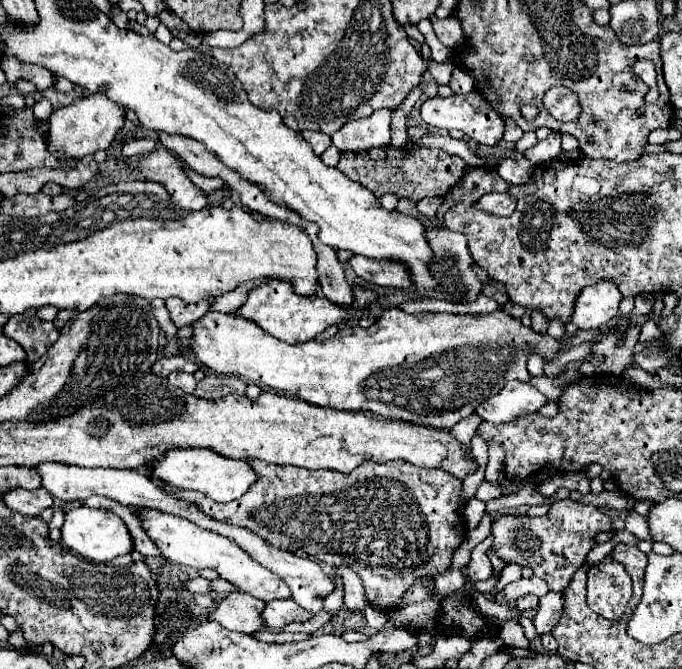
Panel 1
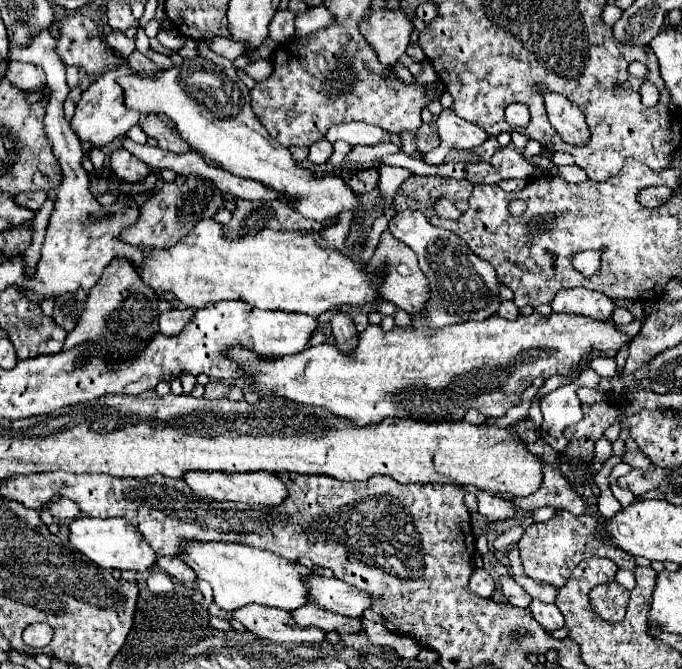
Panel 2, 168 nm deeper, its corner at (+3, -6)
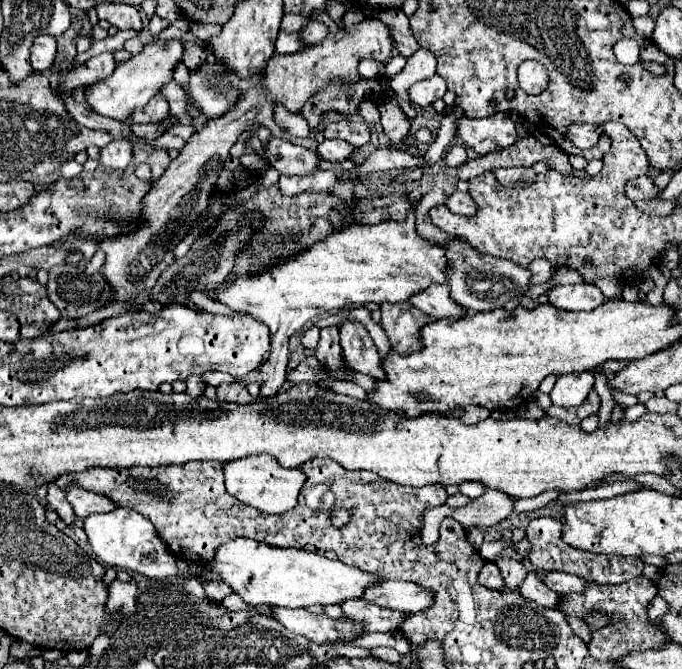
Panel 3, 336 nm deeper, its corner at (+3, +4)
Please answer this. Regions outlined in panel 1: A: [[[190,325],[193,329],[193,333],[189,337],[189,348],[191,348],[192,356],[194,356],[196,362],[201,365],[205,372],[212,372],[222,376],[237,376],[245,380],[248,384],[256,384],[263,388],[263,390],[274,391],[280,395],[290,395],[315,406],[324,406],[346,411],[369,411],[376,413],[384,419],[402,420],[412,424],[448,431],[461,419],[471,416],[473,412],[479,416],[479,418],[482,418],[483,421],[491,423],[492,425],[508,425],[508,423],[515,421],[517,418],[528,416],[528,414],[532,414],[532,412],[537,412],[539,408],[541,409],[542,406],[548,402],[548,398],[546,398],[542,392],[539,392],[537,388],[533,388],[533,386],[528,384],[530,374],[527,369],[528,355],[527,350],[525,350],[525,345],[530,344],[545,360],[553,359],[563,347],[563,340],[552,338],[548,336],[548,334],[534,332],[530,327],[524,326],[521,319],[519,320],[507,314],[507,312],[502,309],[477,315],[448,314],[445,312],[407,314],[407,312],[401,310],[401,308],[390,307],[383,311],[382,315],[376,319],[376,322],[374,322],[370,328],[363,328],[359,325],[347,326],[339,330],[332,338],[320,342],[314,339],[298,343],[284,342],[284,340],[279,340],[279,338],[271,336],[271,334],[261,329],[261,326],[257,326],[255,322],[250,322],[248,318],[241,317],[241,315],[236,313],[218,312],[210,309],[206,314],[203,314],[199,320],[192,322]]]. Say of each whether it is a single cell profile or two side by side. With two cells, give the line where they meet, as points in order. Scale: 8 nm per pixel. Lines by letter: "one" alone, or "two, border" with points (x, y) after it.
A: two, border (527, 383), (519, 379), (510, 379), (497, 393), (484, 399), (474, 411)

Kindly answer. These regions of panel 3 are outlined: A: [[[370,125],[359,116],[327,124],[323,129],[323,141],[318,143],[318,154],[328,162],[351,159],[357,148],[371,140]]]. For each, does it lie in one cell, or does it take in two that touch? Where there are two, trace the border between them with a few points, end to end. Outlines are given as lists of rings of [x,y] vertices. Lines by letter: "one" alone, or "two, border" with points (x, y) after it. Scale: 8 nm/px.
A: two, border (324, 138), (343, 139), (357, 147)

